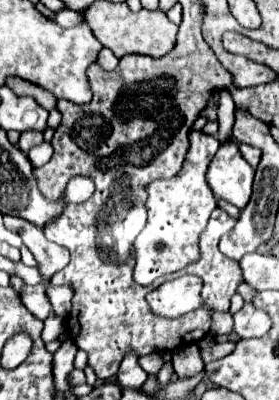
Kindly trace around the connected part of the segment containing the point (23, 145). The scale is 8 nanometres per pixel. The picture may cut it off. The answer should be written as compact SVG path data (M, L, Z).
M28 130L28 132L24 132L24 134L20 134L20 142L18 142L18 148L26 154L32 146L38 146L40 142L44 142L44 138L42 138L42 134L36 134L34 130Z

